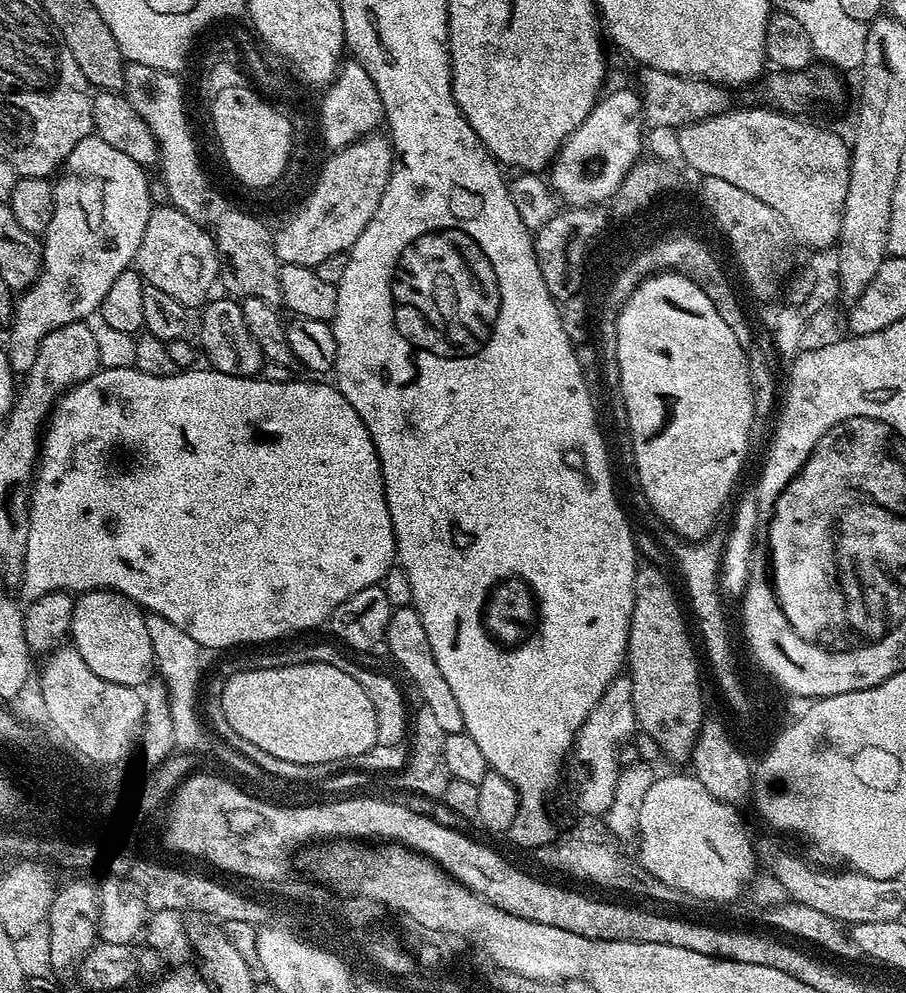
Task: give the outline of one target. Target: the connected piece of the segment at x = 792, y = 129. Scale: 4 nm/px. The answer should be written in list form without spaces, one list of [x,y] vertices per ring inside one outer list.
[[[733,107],[695,125],[684,125],[677,136],[685,165],[701,172],[701,177],[722,178],[754,194],[780,216],[797,245],[831,249],[840,239],[846,190],[850,186],[849,141],[828,128],[763,107]]]

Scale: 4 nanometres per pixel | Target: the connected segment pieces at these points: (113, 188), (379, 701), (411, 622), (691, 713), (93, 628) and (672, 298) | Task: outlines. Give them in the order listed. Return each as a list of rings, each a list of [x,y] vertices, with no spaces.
[[[95,134],[74,146],[62,172],[61,180],[54,184],[54,218],[42,237],[42,271],[35,284],[15,301],[10,321],[6,351],[16,374],[27,373],[40,340],[58,327],[56,307],[60,300],[95,301],[110,290],[118,274],[133,267],[154,207],[147,171]]]
[[[264,646],[259,650],[248,650],[242,662],[244,668],[281,668],[282,666],[290,666],[291,664],[306,664],[311,661],[313,664],[329,664],[330,666],[338,666],[338,670],[342,670],[346,674],[350,674],[350,678],[354,678],[354,682],[358,682],[358,686],[362,686],[362,690],[366,690],[366,698],[370,698],[370,706],[374,706],[374,718],[378,722],[378,738],[377,744],[382,746],[398,746],[405,743],[406,737],[410,732],[410,710],[408,712],[408,704],[404,701],[404,692],[391,680],[388,676],[383,676],[380,672],[371,672],[368,668],[363,668],[360,664],[355,664],[352,660],[347,660],[343,656],[343,651],[335,652],[332,648],[316,648],[311,652],[308,648],[276,648],[280,646]]]
[[[409,606],[393,611],[390,626],[386,637],[388,652],[396,659],[396,664],[408,675],[410,683],[416,687],[416,692],[421,696],[422,704],[430,707],[436,721],[442,726],[446,736],[464,731],[462,709],[450,691],[446,678],[442,678],[442,670],[438,670],[438,662],[434,662],[434,650],[430,650],[430,638],[426,638],[426,626],[422,626],[422,618],[416,609]]]
[[[648,566],[648,567],[652,567],[652,568],[641,567],[639,569],[639,571],[637,571],[637,574],[636,574],[636,581],[634,582],[634,610],[632,611],[632,621],[630,622],[630,630],[628,631],[628,650],[626,653],[626,672],[632,682],[632,701],[634,702],[636,723],[638,725],[639,731],[641,733],[645,732],[645,734],[648,735],[649,738],[652,739],[653,742],[656,743],[657,746],[660,747],[661,750],[664,751],[665,754],[668,755],[670,759],[687,761],[689,759],[689,757],[691,757],[692,752],[695,750],[696,739],[698,738],[698,734],[700,733],[700,727],[702,727],[706,723],[706,715],[704,716],[704,696],[702,693],[700,693],[700,664],[698,661],[696,661],[696,652],[697,652],[697,656],[698,656],[698,648],[697,648],[696,644],[695,644],[696,648],[694,645],[692,645],[692,640],[690,637],[688,637],[688,626],[689,626],[689,630],[690,630],[690,624],[689,624],[689,621],[688,621],[688,624],[686,621],[684,621],[684,614],[686,616],[686,612],[685,612],[684,608],[683,608],[683,610],[680,609],[680,600],[678,597],[676,597],[676,592],[674,589],[672,589],[672,584],[670,581],[668,581],[667,574],[664,573],[662,569],[656,568],[656,567],[660,567],[660,566]]]
[[[95,588],[93,592],[81,592],[75,597],[70,640],[82,654],[82,662],[106,678],[106,682],[118,682],[127,688],[137,688],[154,672],[150,634],[146,630],[146,612],[123,592]]]
[[[661,270],[644,277],[640,285],[633,290],[630,298],[622,306],[617,318],[617,360],[620,371],[618,396],[624,400],[624,412],[627,416],[626,426],[632,435],[632,456],[636,459],[636,476],[640,479],[640,488],[644,491],[647,507],[657,512],[658,518],[689,538],[703,538],[717,527],[716,515],[724,508],[740,471],[744,468],[744,459],[748,456],[748,435],[752,432],[754,406],[752,405],[752,373],[748,370],[748,354],[745,345],[726,326],[722,314],[714,310],[714,302],[690,278],[681,272]]]

